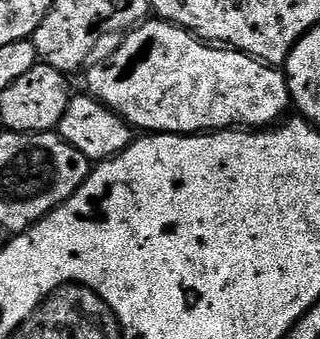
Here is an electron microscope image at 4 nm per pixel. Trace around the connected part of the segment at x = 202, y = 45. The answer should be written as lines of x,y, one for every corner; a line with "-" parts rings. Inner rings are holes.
155,17
133,27
120,41
120,48
109,59
93,62
87,68
87,90
92,98
105,103
137,132
198,135
229,129
267,129
279,124
289,114
290,96
285,72
261,63
252,55
209,45
186,29

